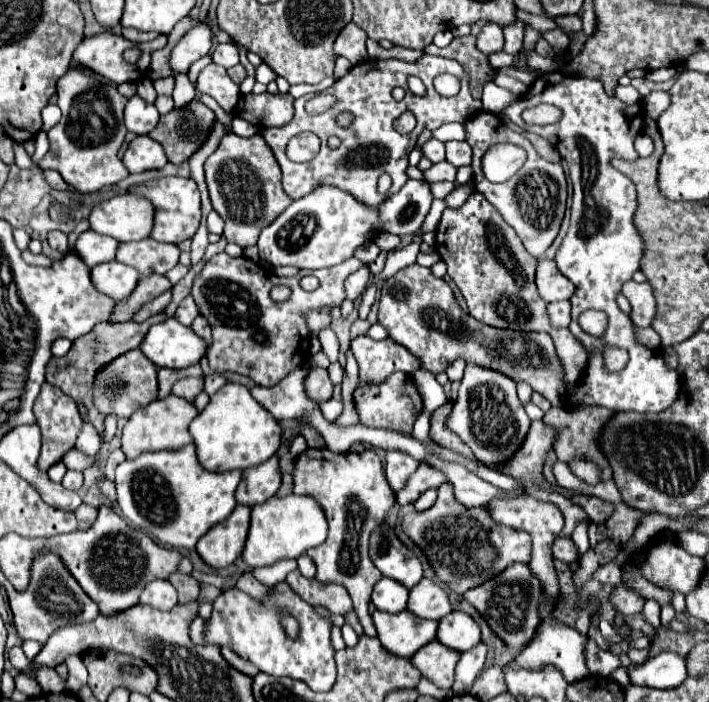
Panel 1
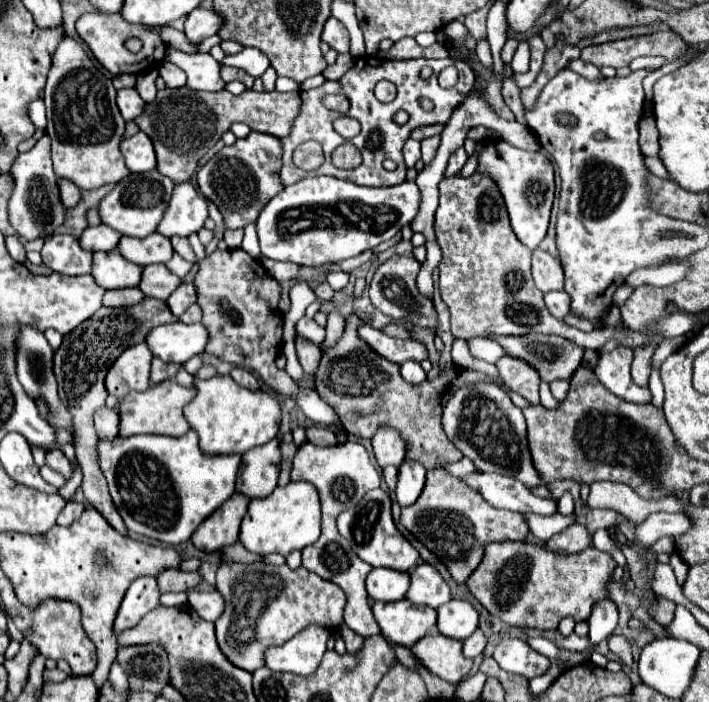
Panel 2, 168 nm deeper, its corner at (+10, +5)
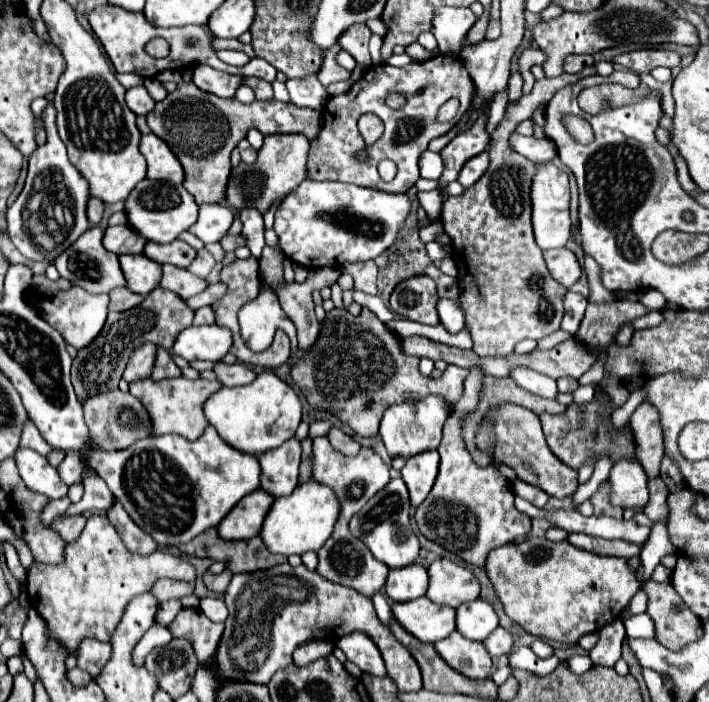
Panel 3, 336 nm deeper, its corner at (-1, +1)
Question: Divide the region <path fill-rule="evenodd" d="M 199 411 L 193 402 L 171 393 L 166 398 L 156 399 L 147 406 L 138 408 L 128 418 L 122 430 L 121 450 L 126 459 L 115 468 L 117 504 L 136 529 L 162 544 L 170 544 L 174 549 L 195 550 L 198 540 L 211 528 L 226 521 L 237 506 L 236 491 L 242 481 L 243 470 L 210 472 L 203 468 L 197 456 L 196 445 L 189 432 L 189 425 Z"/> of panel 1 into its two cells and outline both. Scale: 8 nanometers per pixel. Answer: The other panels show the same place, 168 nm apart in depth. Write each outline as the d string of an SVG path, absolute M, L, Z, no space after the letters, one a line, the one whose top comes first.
M171 393L166 398L156 399L147 406L138 408L128 418L122 430L121 450L126 459L133 459L143 452L156 452L157 450L176 450L193 443L189 432L189 425L196 418L199 411L193 402Z
M194 443L176 450L157 450L143 452L138 457L124 460L115 468L115 487L117 504L136 529L149 535L162 544L170 544L174 549L195 550L198 540L202 539L211 528L226 521L237 506L236 491L242 481L243 470L210 472L203 468L197 456Z

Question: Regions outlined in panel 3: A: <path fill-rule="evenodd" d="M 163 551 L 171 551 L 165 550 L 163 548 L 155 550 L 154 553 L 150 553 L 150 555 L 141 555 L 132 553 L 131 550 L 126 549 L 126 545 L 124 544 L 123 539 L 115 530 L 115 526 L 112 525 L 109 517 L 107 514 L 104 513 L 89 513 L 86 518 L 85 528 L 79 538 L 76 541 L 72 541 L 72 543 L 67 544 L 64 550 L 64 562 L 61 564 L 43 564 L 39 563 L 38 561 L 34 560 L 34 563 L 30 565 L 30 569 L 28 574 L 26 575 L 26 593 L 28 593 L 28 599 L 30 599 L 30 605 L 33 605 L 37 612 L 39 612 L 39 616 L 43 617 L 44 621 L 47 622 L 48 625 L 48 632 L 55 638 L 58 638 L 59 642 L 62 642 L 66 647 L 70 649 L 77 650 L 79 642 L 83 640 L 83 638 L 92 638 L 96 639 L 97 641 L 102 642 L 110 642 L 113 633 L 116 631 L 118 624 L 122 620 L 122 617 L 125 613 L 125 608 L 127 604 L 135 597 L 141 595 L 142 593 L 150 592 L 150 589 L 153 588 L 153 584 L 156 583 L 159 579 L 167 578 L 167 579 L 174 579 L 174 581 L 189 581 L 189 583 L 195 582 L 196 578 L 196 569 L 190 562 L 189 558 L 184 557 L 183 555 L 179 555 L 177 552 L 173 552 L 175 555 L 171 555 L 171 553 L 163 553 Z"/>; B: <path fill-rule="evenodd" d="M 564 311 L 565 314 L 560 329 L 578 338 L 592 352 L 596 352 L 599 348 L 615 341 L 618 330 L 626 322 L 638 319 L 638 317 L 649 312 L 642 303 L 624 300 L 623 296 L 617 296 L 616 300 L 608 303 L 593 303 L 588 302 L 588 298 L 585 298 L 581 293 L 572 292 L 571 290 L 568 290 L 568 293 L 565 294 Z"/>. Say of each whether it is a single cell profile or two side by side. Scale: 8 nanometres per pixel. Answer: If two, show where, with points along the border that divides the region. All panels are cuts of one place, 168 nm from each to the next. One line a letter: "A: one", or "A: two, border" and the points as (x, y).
A: one
B: two, border (588, 302), (581, 319), (574, 336)

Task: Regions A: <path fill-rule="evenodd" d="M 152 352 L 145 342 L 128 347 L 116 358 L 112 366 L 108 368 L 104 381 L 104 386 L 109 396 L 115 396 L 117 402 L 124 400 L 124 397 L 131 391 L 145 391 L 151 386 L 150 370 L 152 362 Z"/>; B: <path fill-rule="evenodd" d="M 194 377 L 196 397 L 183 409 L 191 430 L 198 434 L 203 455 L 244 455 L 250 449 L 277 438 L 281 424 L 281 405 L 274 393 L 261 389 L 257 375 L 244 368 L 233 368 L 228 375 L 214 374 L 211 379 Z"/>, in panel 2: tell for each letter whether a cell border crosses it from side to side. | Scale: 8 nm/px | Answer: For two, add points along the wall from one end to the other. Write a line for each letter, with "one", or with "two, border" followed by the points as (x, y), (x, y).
A: one
B: two, border (230, 374), (229, 376), (238, 384), (250, 390), (261, 390)

